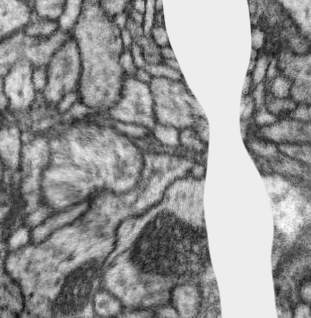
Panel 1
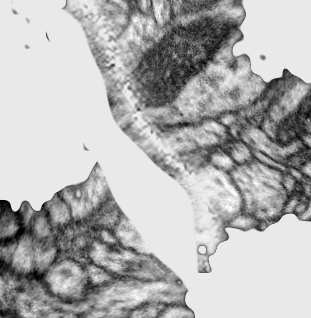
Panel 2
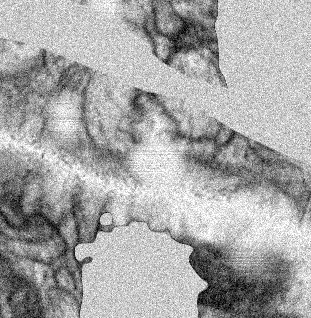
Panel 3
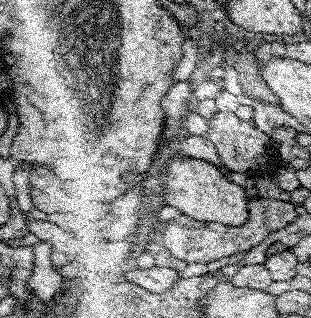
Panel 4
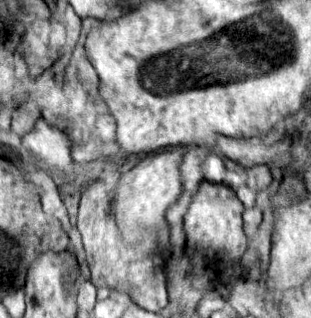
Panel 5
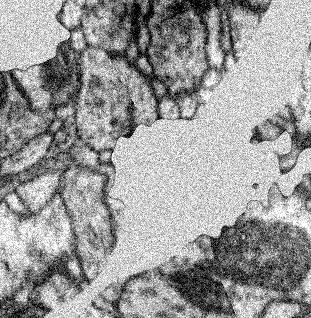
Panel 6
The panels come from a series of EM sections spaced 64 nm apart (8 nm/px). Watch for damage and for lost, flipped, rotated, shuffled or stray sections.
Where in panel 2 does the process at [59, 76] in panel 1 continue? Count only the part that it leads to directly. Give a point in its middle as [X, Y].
[124, 261]

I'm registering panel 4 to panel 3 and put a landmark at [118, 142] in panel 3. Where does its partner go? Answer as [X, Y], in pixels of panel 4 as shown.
[187, 182]

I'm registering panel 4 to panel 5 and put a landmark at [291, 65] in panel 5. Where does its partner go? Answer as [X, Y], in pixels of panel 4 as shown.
[124, 5]

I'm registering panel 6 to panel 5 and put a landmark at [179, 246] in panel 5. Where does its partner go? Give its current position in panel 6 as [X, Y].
[145, 35]

